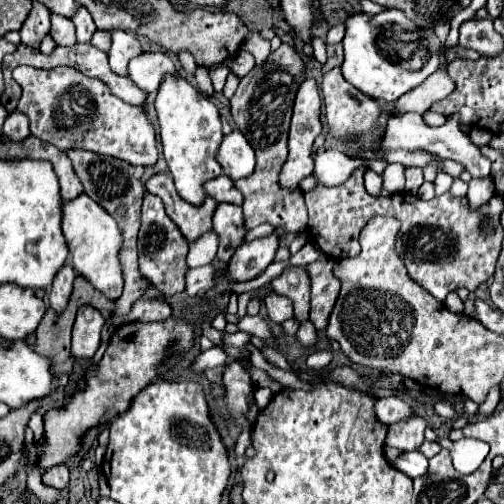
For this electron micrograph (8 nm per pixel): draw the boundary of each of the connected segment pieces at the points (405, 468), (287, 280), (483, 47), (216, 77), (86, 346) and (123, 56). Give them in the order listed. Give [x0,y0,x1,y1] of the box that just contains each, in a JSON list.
[[393,451,429,479],[269,265,309,323],[459,19,503,57],[209,65,229,91],[71,307,103,359],[107,29,143,75]]

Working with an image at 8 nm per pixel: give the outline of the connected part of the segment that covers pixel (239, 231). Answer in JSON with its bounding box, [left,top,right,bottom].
[213,203,245,263]

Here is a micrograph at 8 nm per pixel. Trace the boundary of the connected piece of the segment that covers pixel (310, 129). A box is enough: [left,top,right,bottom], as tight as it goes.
[279,79,321,189]

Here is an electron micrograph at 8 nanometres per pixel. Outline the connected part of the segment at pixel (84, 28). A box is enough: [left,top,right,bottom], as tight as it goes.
[71,5,95,43]

